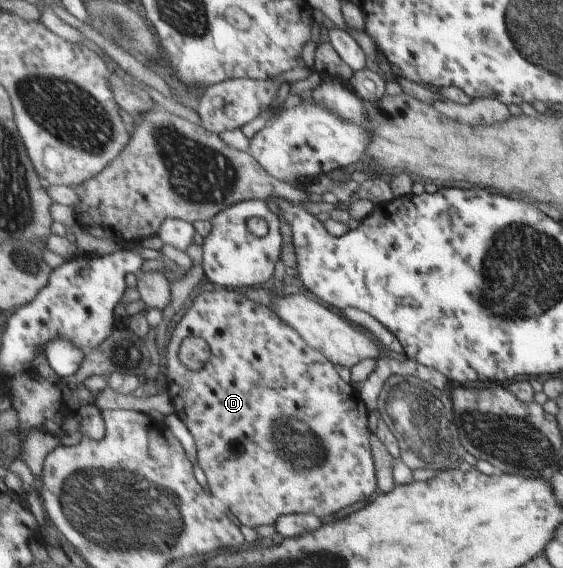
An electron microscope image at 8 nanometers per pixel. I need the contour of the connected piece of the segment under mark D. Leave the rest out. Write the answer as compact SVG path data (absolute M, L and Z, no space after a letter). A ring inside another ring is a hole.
M222 288L220 291L202 291L197 295L194 305L176 327L170 345L165 351L164 363L169 379L169 396L172 409L190 429L198 445L198 459L204 469L211 493L220 499L240 522L251 528L260 525L277 525L282 516L292 514L316 514L323 520L334 519L333 515L342 515L342 511L350 511L350 507L358 507L358 503L374 503L378 497L378 477L376 463L372 455L370 437L376 431L376 412L373 414L369 406L362 400L361 391L342 375L342 367L322 351L318 351L302 337L302 334L288 325L272 308L246 299L239 291ZM188 338L204 338L213 347L213 357L202 371L192 371L181 359L181 346Z

